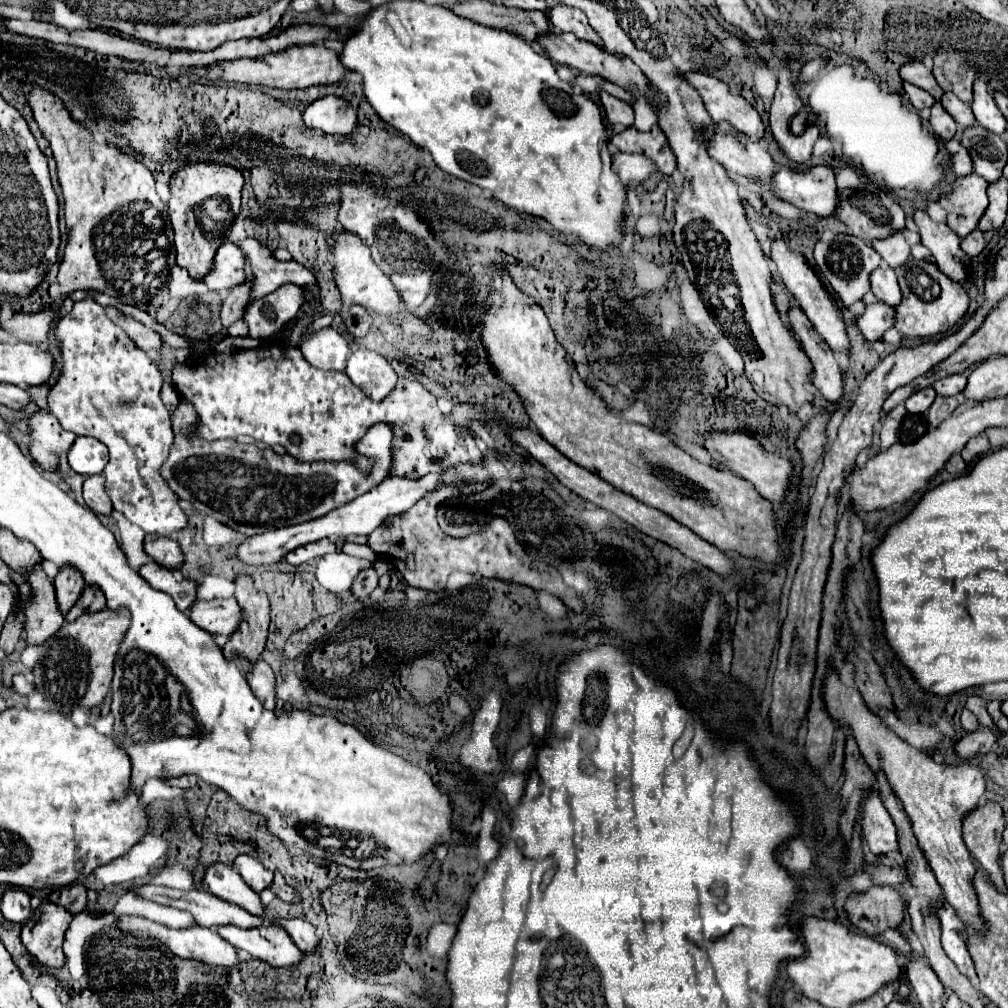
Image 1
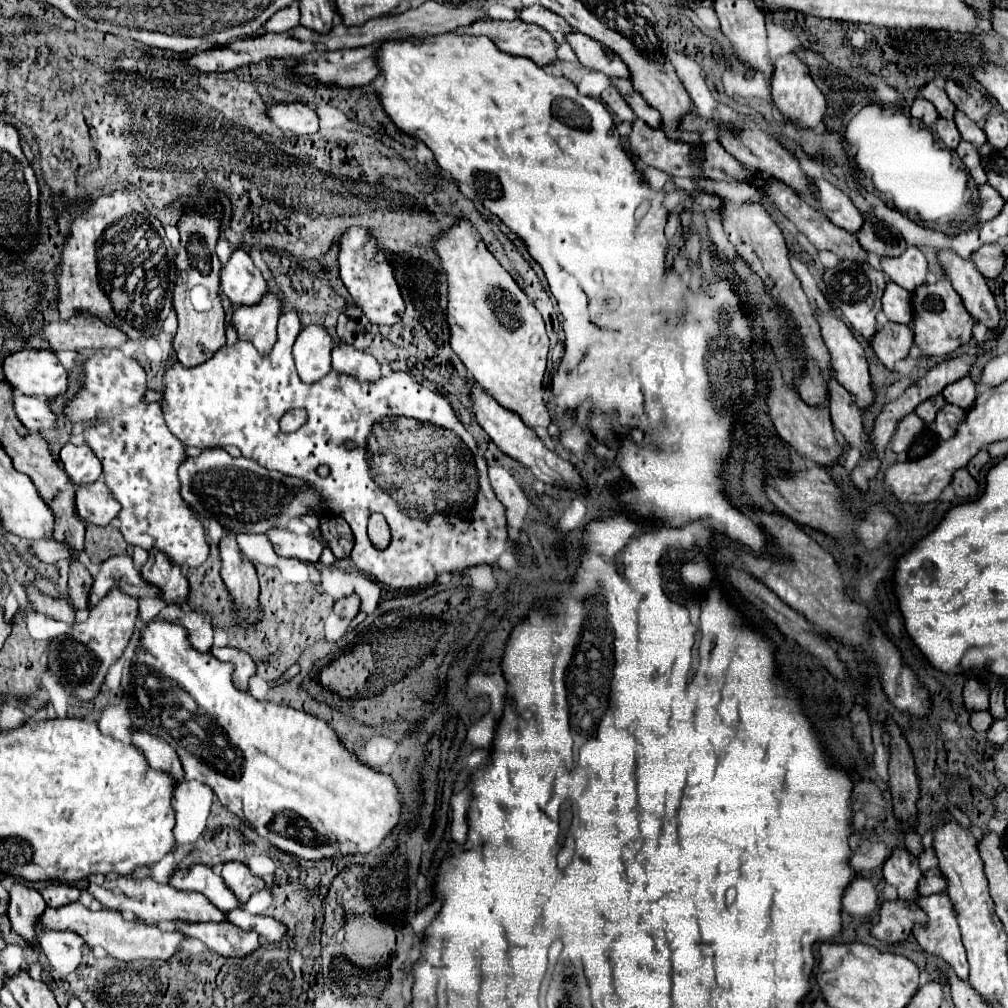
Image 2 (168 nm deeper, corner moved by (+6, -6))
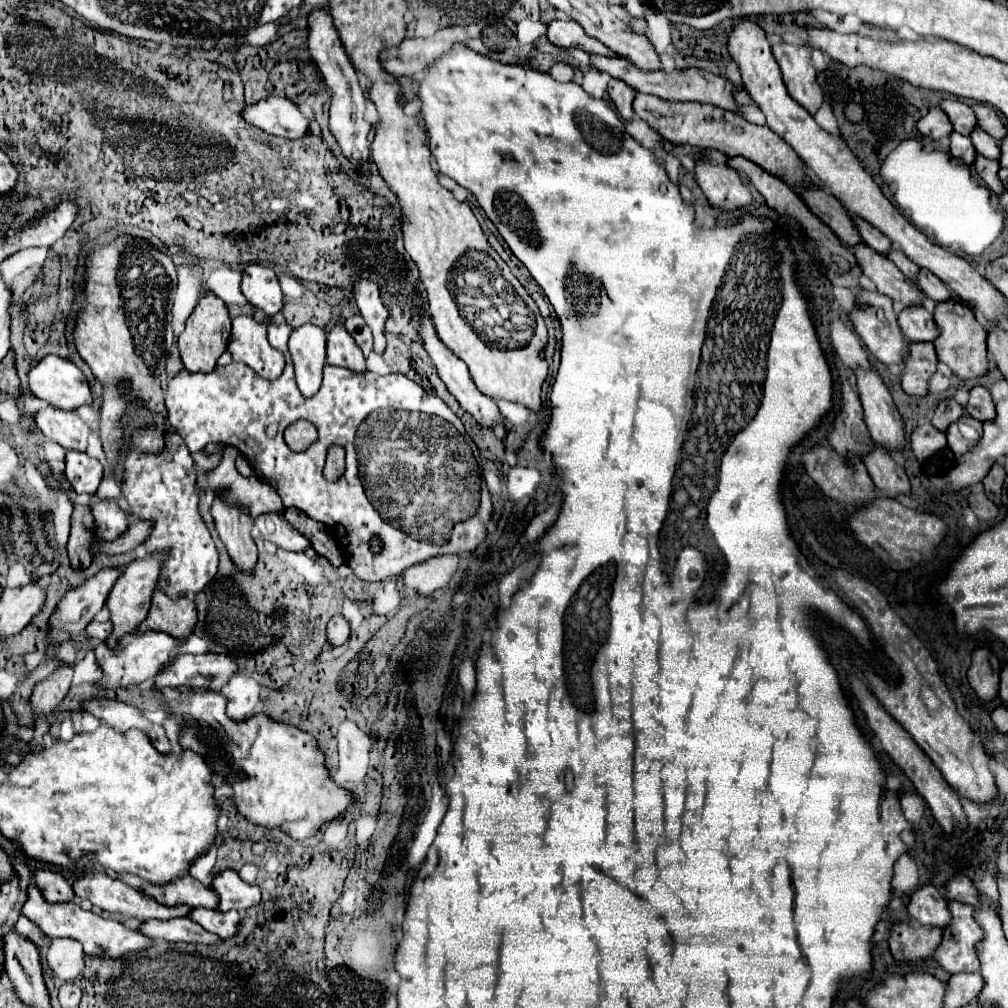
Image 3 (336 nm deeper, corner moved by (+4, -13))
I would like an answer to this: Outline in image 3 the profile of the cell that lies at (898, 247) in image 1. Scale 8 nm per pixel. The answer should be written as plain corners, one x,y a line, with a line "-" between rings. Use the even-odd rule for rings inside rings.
920,269
916,285
932,301
944,301
950,297
950,291
944,287
944,283
934,273
928,273
928,269

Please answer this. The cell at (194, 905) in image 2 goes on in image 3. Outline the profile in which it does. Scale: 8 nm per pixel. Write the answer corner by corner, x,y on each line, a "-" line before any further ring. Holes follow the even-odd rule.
92,869
92,875
84,875
78,881
74,881
72,889
74,889
76,897
90,901
92,907
96,907
96,909
108,911
108,913
120,913
126,919
136,919
140,923
150,921
150,919
162,919
162,921
166,921
166,919
174,919
174,917
186,917
192,911
190,905
172,905
172,907
162,905
156,899
144,895
140,889
134,889
134,887
126,885
122,879
114,879
114,877
106,875
106,873
98,873
94,869

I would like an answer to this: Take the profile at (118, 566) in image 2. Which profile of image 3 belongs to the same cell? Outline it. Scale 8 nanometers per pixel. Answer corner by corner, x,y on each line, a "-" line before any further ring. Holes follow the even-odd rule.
104,567
84,585
68,591
58,603
58,611
52,615
52,643
62,643
70,635
82,633
82,629
104,607
104,601
118,579
118,567

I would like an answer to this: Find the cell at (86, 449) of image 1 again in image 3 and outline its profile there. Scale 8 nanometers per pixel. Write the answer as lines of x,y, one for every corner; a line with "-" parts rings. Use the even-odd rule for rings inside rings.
68,451
66,453
66,479
74,487
76,493
94,495
104,469
98,459
88,457
84,451

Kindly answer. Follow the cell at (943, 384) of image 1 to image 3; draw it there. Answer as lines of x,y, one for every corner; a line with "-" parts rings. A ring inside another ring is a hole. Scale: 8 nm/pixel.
980,385
970,389
970,399
964,405
964,409
970,417
974,417
978,421
990,421
990,417
996,415
994,403
992,403
992,397
990,397
988,389
980,387

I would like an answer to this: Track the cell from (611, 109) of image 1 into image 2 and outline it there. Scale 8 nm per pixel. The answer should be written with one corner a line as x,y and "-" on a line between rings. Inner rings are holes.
610,86
610,88
606,88
604,92
602,92
602,102
610,108
610,112
618,118
618,120
630,120
630,118
634,118
634,112
630,110
630,106
626,104
626,100
618,94
618,90
614,90
614,86

